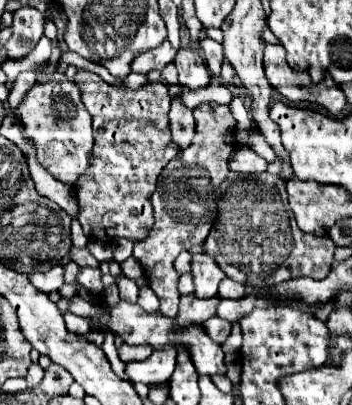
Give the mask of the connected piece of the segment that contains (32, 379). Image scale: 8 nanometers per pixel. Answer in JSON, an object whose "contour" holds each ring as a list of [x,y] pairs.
{"contour":[[[33,363],[28,369],[28,375],[26,375],[26,383],[28,383],[28,387],[32,389],[32,387],[36,387],[36,385],[40,385],[40,381],[44,379],[45,370],[38,364]]]}

